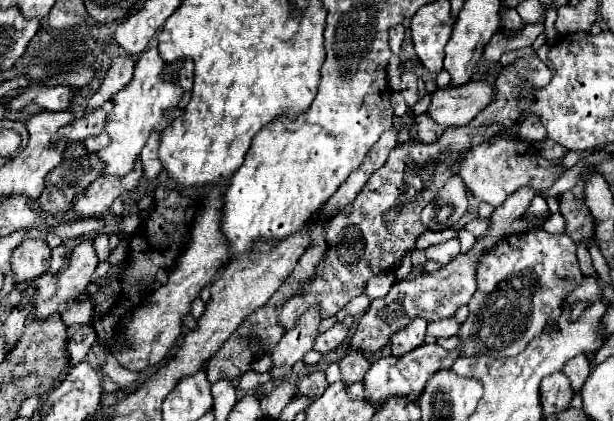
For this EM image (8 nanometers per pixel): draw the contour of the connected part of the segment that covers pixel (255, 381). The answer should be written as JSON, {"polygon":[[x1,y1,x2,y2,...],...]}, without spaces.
{"polygon":[[249,370,245,372,240,378,239,390,241,395,246,395,246,392,257,386,263,385,272,379,270,372,256,373,254,370]]}

